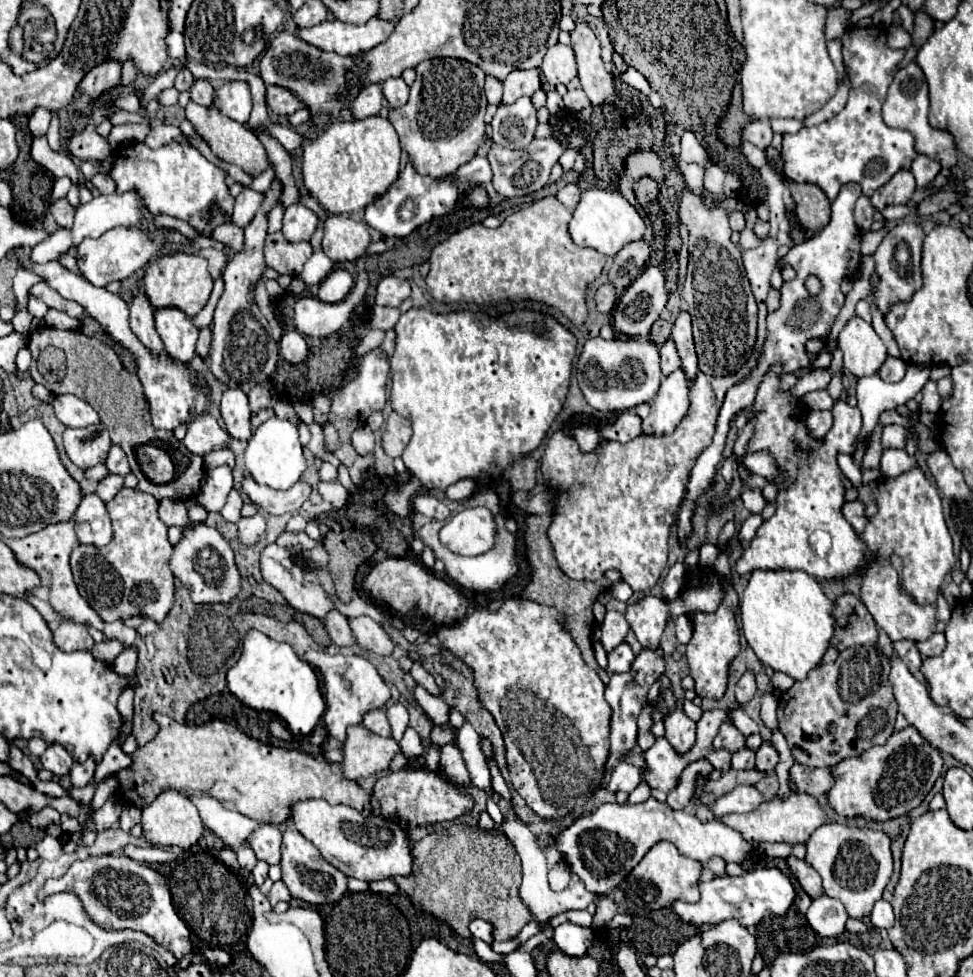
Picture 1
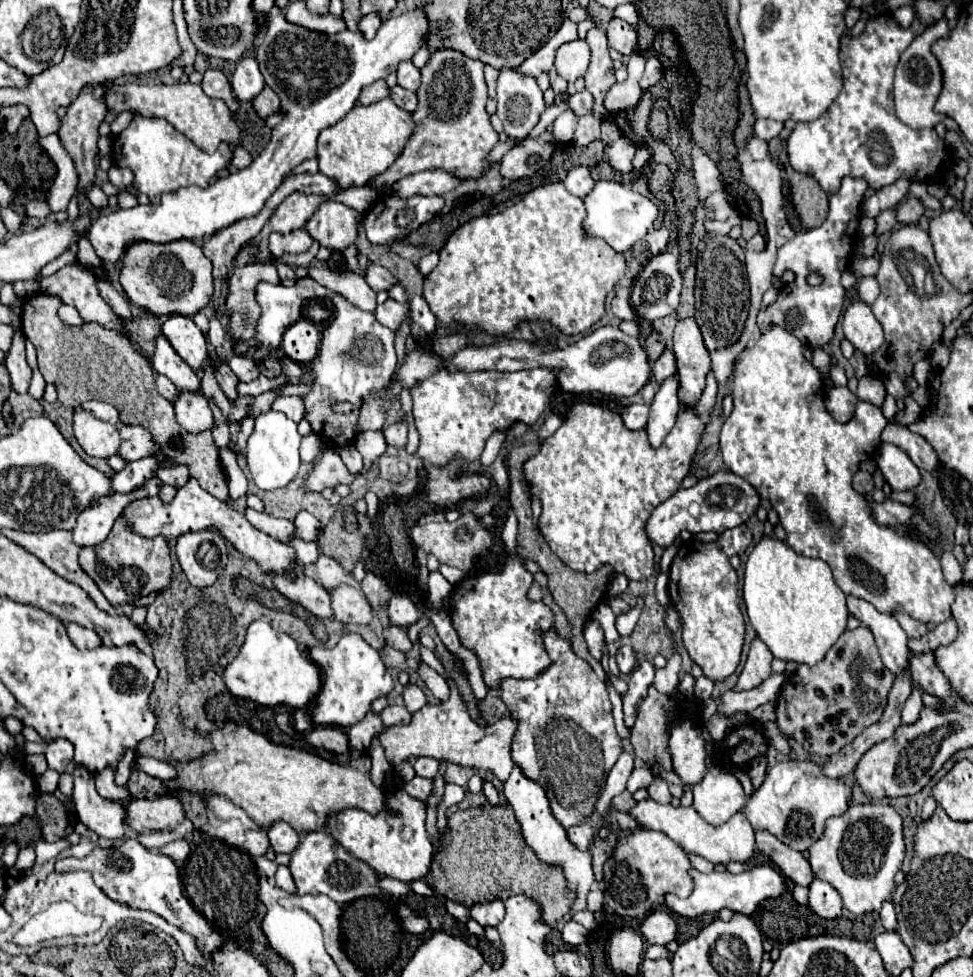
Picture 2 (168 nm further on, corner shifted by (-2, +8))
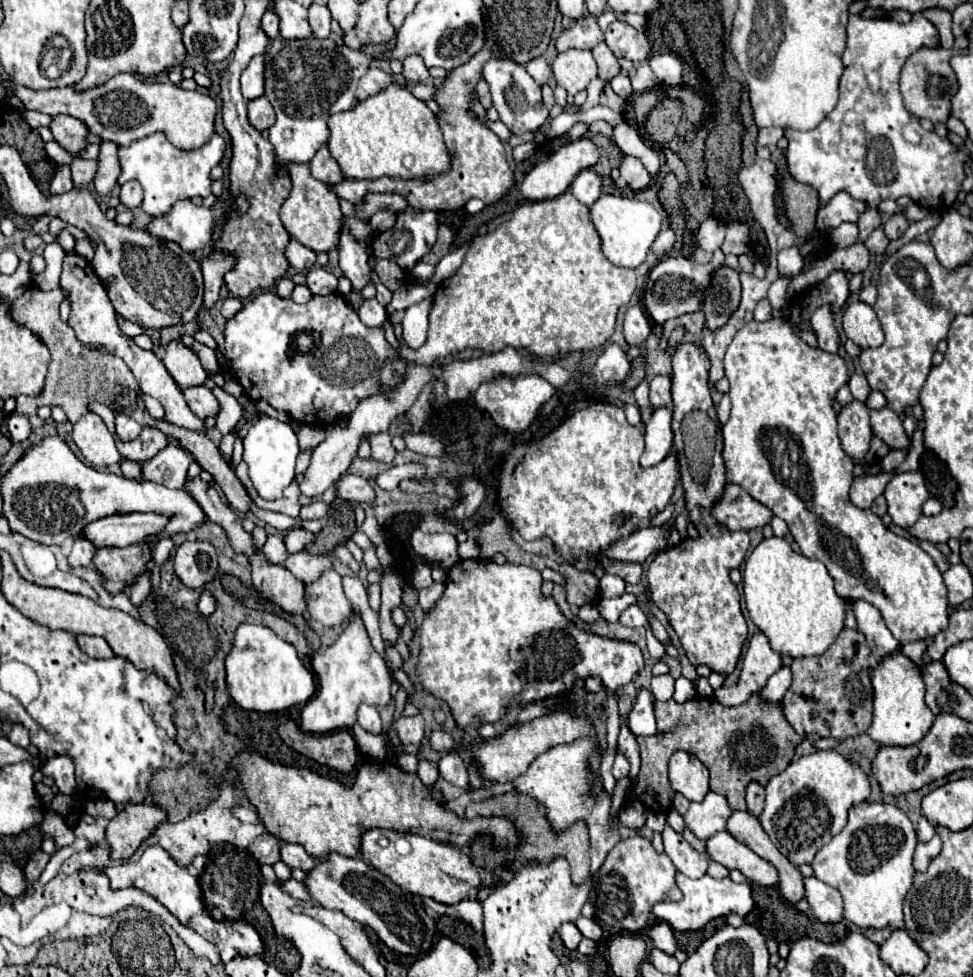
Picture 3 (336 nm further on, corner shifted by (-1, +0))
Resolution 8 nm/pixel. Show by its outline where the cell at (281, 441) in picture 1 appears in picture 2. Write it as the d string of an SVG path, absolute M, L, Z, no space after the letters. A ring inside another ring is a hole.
M268 411L256 417L254 433L248 439L246 459L248 459L248 469L252 473L252 479L256 481L260 489L272 491L272 489L286 487L298 475L300 441L302 441L302 435L298 433L296 423L288 415L278 413L278 411Z

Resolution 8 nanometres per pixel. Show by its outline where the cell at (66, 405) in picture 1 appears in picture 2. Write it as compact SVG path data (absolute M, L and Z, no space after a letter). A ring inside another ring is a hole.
M84 401L82 405L80 405L84 411L90 411L90 413L94 413L98 419L102 419L102 421L110 421L110 423L114 423L114 425L122 425L120 423L120 419L118 419L118 413L116 413L116 409L112 407L112 405L108 405L108 403L102 403L102 401Z

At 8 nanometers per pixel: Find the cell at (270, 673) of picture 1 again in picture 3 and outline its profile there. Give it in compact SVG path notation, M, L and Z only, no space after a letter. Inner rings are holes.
M241 623L235 629L233 647L225 659L227 691L247 711L273 713L299 703L307 703L315 693L313 675L305 669L291 643L277 637L265 625Z

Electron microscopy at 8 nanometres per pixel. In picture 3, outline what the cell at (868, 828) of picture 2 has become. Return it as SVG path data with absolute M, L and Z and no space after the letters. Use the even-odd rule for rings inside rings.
M861 803L857 807L851 809L845 829L815 853L811 867L819 881L835 887L841 893L847 921L855 923L861 929L867 929L867 927L877 927L877 929L889 927L891 931L903 929L905 923L903 923L901 909L903 909L905 895L913 887L913 875L915 875L915 867L913 867L913 853L917 847L915 827L909 821L909 817L891 803L883 803L883 805Z

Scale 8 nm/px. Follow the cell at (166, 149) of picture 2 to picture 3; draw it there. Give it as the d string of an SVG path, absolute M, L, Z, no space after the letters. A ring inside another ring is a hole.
M153 133L149 137L133 141L129 147L119 147L119 163L121 163L119 185L127 183L129 179L139 181L145 191L145 197L141 203L143 211L153 217L161 217L161 215L167 215L175 205L175 201L179 199L211 195L209 173L215 165L219 165L223 151L225 151L225 141L217 133L213 133L203 147L191 149L191 151L177 149L167 141L163 133Z

